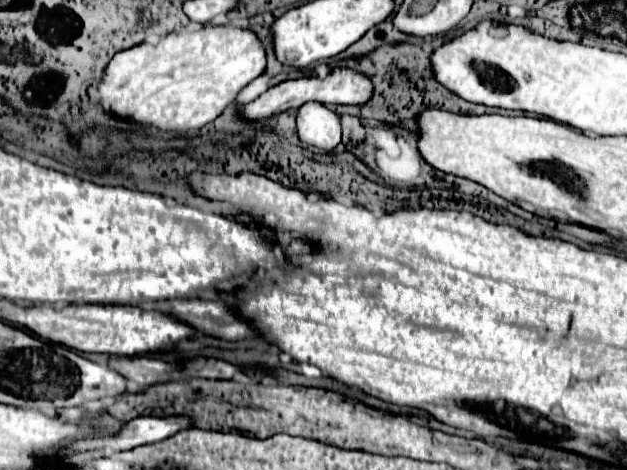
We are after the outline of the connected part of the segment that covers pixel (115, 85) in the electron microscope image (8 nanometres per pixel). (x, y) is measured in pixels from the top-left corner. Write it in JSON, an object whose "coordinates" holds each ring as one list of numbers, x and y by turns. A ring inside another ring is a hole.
{"coordinates":[[205,25,193,31,169,33,155,45,139,43,131,49,117,53,99,83,99,99,107,113,131,117,163,131,177,133,187,129,201,129,203,125,215,121,235,101,239,91,265,71,265,65,265,47,255,31,243,27]]}

